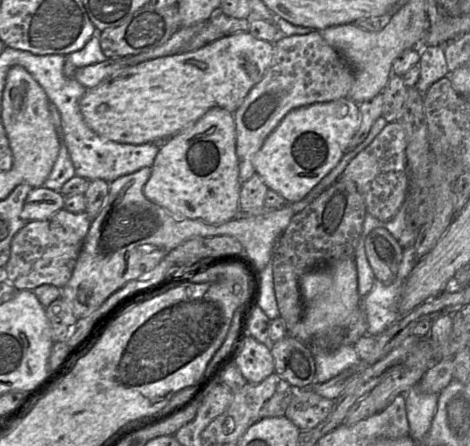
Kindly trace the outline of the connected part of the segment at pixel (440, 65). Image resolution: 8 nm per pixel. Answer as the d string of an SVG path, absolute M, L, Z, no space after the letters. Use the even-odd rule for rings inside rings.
M425 46L420 52L420 78L416 87L425 94L431 85L449 75L444 46Z

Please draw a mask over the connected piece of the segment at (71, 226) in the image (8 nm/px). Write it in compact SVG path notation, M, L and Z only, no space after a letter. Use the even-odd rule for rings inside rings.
M61 209L45 220L27 221L12 238L10 258L5 266L7 282L16 291L31 290L45 284L62 289L72 277L91 222L84 211L71 213Z

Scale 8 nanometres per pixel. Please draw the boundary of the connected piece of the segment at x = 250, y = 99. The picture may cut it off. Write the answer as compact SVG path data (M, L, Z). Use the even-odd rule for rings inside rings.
M320 31L285 36L274 43L274 54L264 77L250 90L233 113L236 126L236 155L239 179L246 182L255 174L253 159L265 139L293 109L348 96L354 83L352 68L330 46Z

